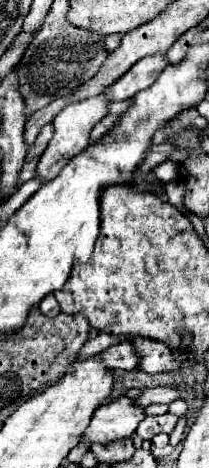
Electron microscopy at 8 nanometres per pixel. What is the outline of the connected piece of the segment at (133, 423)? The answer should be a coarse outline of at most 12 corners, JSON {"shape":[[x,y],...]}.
{"shape":[[129,397],[101,405],[81,435],[87,445],[131,437],[145,419]]}

